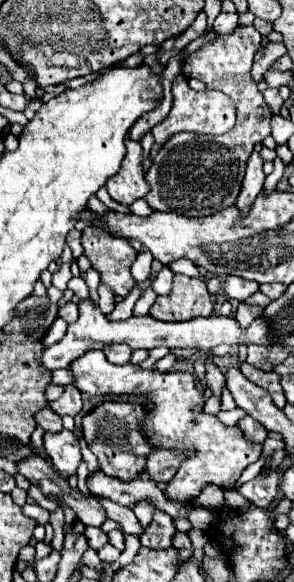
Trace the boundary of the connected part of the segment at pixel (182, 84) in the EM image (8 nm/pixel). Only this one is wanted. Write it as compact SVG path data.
M177 75L173 81L173 107L169 111L169 115L151 129L155 141L159 145L163 145L171 135L181 133L181 131L191 131L191 133L203 133L203 135L221 135L227 133L229 129L233 129L235 125L235 105L233 101L221 93L221 91L193 91L187 85L187 79L183 75Z

